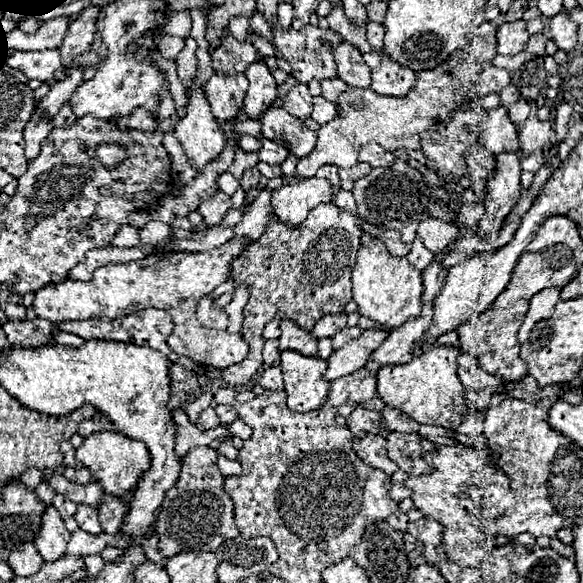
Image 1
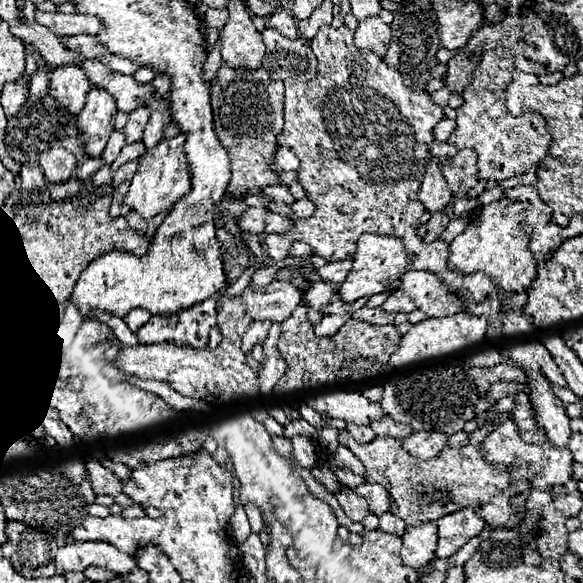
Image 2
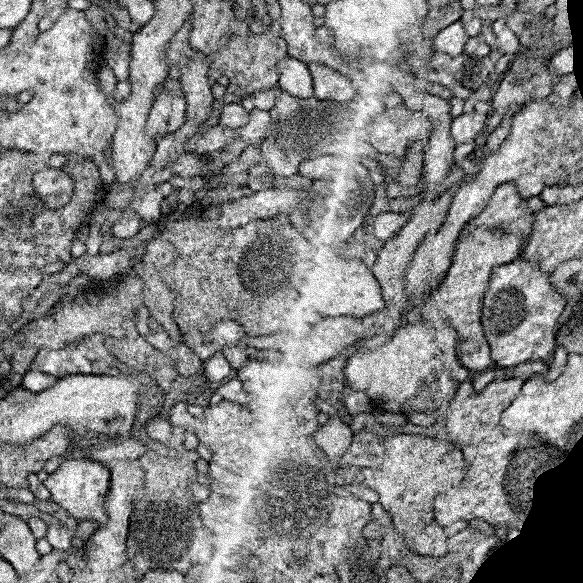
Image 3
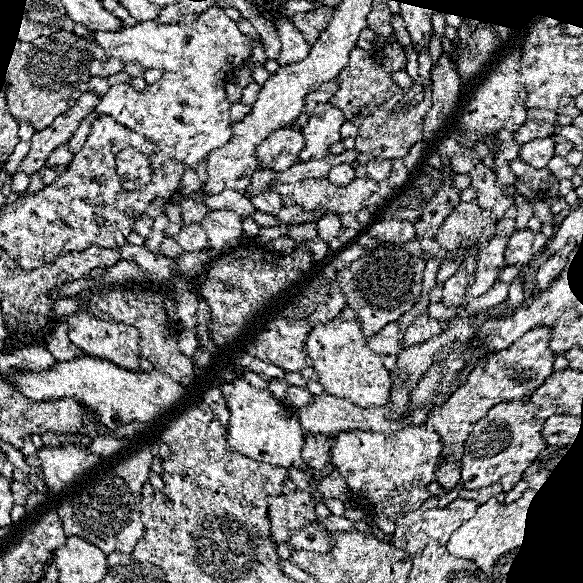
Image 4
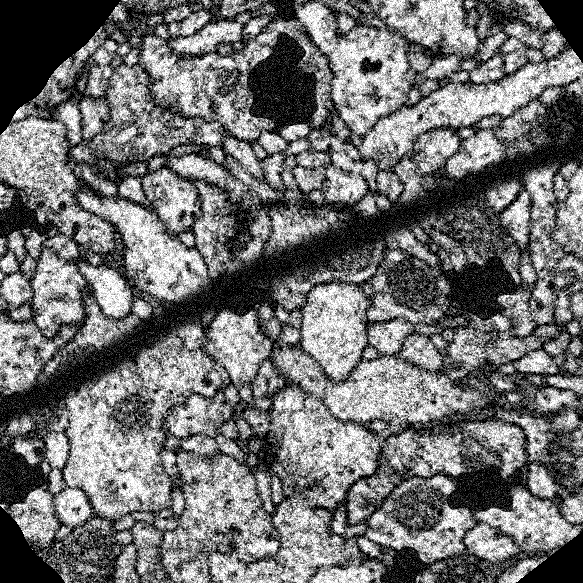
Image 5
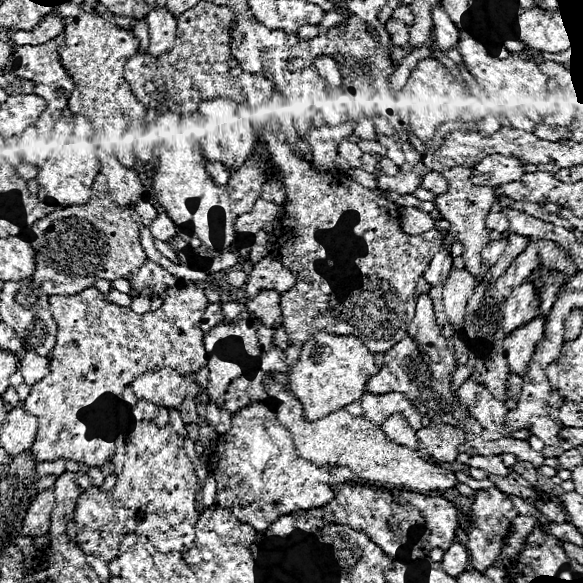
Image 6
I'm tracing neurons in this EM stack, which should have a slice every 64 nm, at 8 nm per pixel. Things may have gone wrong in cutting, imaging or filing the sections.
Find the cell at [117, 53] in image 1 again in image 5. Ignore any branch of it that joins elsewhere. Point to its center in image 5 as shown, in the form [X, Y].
[372, 73]

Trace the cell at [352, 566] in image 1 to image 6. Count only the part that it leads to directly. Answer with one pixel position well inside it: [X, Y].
[18, 434]

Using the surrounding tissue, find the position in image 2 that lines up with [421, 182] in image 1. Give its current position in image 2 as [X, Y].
[466, 409]

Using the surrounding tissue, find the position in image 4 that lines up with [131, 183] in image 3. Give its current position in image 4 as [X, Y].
[212, 201]

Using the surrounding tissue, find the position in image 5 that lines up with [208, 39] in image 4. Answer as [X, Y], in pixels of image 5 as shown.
[429, 15]

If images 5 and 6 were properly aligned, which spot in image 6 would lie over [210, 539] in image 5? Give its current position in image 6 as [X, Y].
[130, 519]

